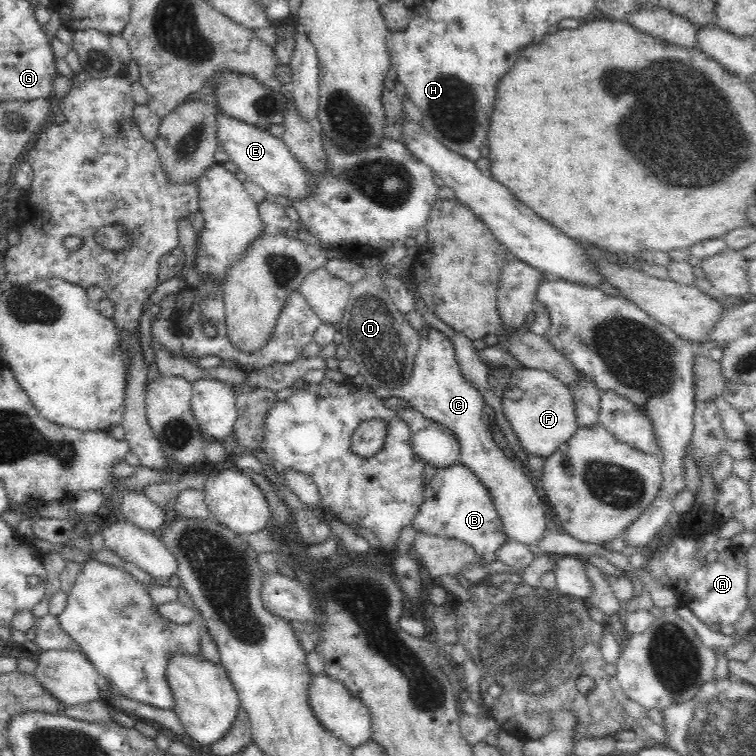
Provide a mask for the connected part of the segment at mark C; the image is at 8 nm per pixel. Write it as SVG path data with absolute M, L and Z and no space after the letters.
M426 325L419 333L419 349L414 358L414 366L412 366L412 376L406 379L406 382L398 388L386 388L384 386L374 386L368 388L372 395L381 398L382 400L392 396L400 397L406 400L410 406L413 406L416 411L422 416L440 423L458 439L461 448L461 464L466 466L478 480L483 482L483 485L488 489L494 503L494 508L499 514L500 521L507 536L508 543L522 544L530 546L537 552L537 544L542 540L544 531L547 529L547 514L544 503L540 500L539 494L532 483L528 480L521 468L515 462L510 461L502 449L496 445L492 435L486 424L482 421L482 414L486 410L485 402L482 400L482 395L468 383L464 376L460 374L458 363L454 352L454 345L450 338L446 338L442 332L434 330Z

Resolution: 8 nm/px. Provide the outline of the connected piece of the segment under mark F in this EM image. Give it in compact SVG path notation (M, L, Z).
M524 366L513 369L501 401L503 413L512 430L516 433L522 448L530 454L546 458L570 440L579 427L572 391L544 370Z

